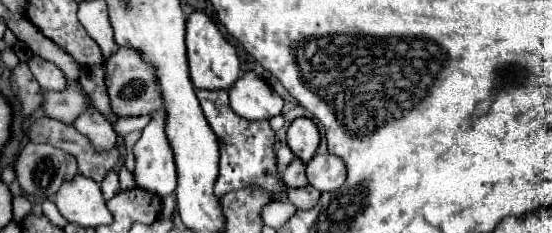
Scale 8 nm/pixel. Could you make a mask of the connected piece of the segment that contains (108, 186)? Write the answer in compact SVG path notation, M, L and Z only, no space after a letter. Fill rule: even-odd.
M112 170L110 174L106 174L106 178L102 180L102 184L100 184L100 188L102 188L102 194L104 194L104 198L108 200L108 198L112 198L118 190L120 190L120 184L118 184L118 174Z

